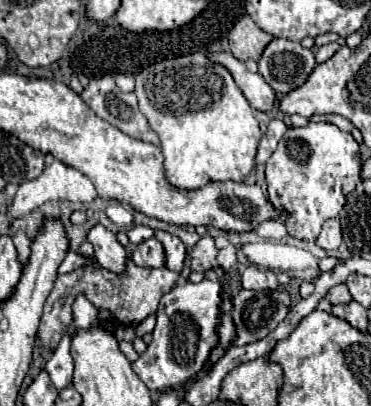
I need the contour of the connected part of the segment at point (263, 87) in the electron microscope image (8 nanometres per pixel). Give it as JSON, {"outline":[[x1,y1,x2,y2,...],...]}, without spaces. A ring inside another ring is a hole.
{"outline":[[209,54,215,62,223,64,235,78,237,86,241,88,241,92,245,94,245,98,249,100,249,104,255,108,255,110,261,110,261,112,269,112,273,106,275,106,275,92,273,88,265,82,265,78,261,74,251,74,245,64,241,60,237,60,235,56,231,54]]}

